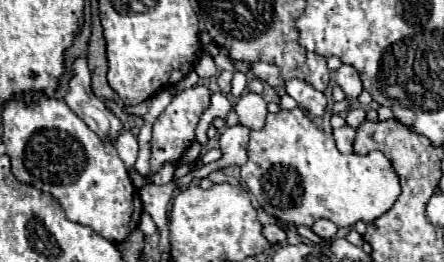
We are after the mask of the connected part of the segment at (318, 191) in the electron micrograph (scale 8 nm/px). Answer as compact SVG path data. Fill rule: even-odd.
M299 107L293 111L281 109L275 115L269 113L265 127L261 131L251 131L249 161L241 167L241 179L269 215L275 215L275 219L283 223L305 227L311 227L321 217L333 221L337 227L353 227L357 221L371 223L387 213L401 193L399 177L381 151L371 151L369 155L343 155L335 147L333 137L317 129Z

